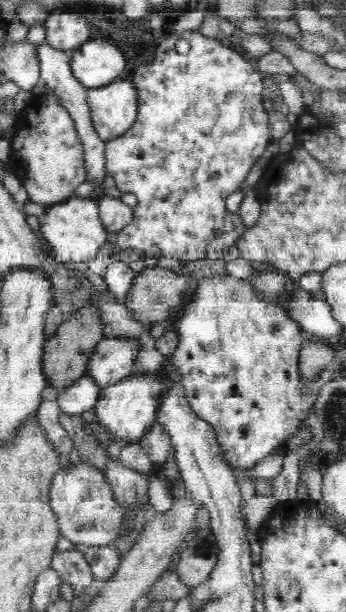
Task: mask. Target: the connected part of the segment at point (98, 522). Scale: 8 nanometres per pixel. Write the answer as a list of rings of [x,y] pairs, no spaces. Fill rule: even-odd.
[[[76,463],[57,469],[49,487],[50,506],[55,512],[61,536],[76,545],[107,545],[119,535],[121,529],[121,506],[114,501],[112,490],[103,472],[87,463]]]

